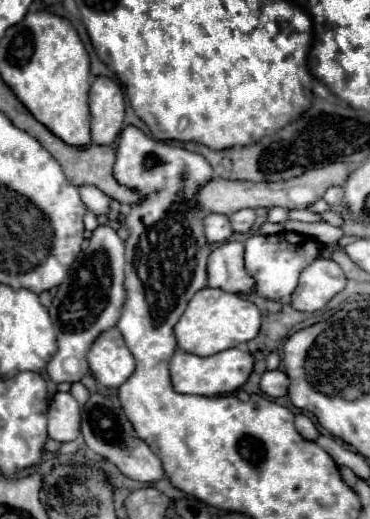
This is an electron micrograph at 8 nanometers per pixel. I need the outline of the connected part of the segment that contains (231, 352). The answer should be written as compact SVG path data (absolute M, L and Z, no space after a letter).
M227 349L225 353L217 353L213 357L197 357L185 351L175 351L171 357L171 381L173 389L177 393L185 395L203 395L203 397L215 397L215 395L227 395L237 391L251 375L253 371L253 355L243 349Z

